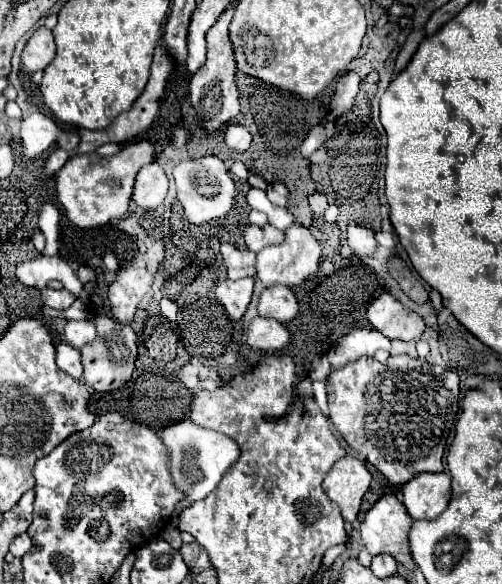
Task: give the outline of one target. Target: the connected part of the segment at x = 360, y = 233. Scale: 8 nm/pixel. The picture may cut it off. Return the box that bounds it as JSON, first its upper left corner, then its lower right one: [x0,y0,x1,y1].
[351,225,377,257]

